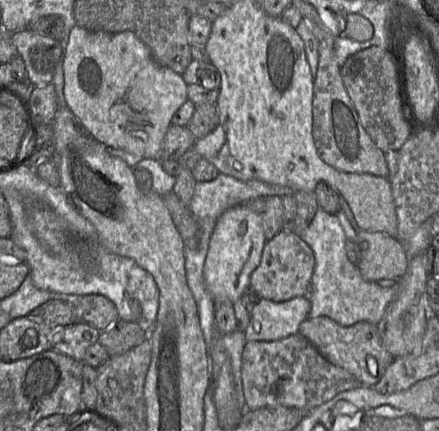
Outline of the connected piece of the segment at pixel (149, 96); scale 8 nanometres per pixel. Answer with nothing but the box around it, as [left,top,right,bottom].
[63,25,188,159]

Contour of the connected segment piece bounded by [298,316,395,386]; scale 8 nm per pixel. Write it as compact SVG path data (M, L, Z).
M325 316L307 318L300 324L298 333L304 336L330 363L352 374L362 386L374 386L395 360L385 347L377 325L369 322L341 326Z

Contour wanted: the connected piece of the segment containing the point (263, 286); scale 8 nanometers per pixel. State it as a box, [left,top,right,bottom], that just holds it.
[250,230,315,302]

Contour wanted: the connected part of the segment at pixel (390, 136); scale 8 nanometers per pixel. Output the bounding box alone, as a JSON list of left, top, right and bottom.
[340,46,420,153]

